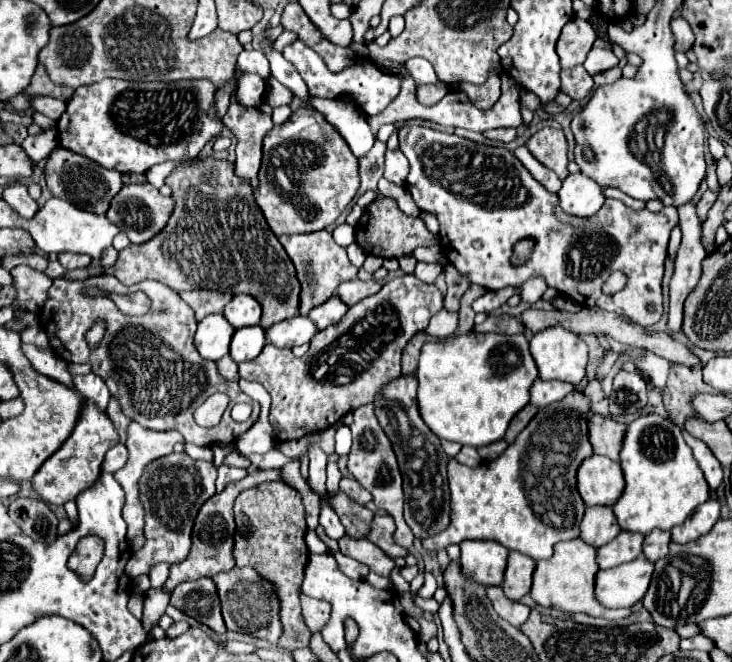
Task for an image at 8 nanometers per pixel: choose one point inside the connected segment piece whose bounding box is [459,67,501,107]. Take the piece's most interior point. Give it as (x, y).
(485, 95)

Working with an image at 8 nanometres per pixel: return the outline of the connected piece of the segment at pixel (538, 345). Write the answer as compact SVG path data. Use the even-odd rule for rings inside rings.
M551 327L535 333L529 343L543 381L557 379L577 385L585 377L587 345L579 335Z

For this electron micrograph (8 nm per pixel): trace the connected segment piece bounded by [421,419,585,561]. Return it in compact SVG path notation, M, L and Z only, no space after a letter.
M533 419L499 459L479 467L467 467L457 459L449 459L451 521L443 533L421 541L425 551L437 553L465 539L491 539L537 561L551 557L555 543L579 537L579 521L585 513L585 505L575 489L579 465L521 465L521 457L537 431L539 421Z

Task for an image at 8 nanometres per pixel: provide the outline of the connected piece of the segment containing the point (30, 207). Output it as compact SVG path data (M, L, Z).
M15 183L15 185L11 185L11 187L5 187L5 189L3 189L3 199L5 199L23 219L31 219L31 217L37 213L37 203L29 197L25 183Z

